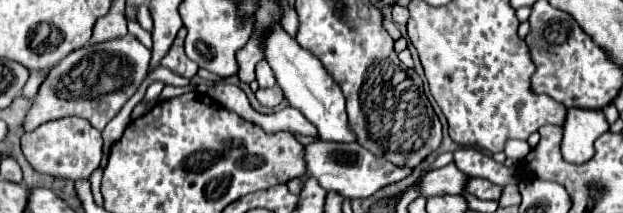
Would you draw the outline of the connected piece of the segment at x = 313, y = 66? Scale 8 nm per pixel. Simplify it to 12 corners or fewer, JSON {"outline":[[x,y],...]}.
{"outline":[[276,26],[264,54],[322,140],[354,142],[338,84]]}

